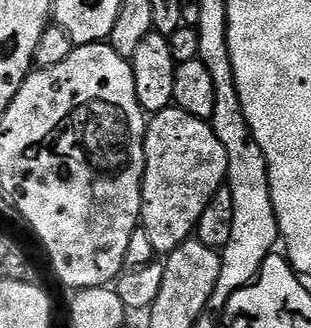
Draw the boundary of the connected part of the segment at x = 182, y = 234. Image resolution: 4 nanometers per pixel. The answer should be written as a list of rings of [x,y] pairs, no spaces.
[[[172,104],[148,121],[147,135],[143,137],[145,148],[145,172],[143,173],[142,233],[147,236],[147,245],[159,256],[172,254],[180,244],[194,235],[195,226],[201,220],[201,212],[213,200],[220,186],[228,181],[227,161],[229,155],[225,144],[217,140],[215,126],[208,119],[189,116],[189,112]]]

